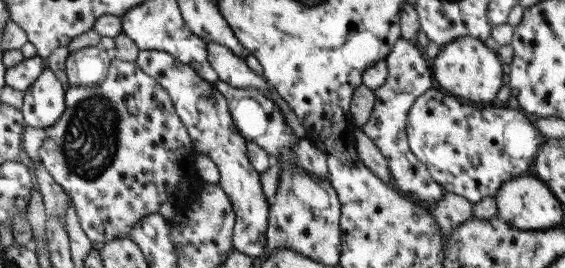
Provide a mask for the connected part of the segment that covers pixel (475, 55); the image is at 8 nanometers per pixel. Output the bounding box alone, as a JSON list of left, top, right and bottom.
[428,36,506,105]

